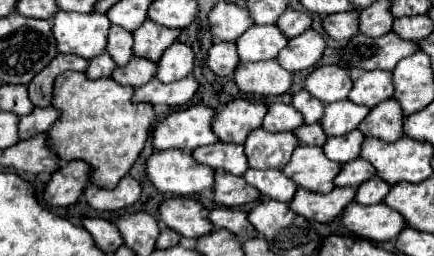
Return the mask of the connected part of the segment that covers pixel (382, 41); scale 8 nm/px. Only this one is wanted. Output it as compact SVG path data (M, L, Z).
M391 32L379 38L355 34L339 50L339 66L391 72L401 58L407 58L415 50L417 50L415 42L401 40L397 34Z

